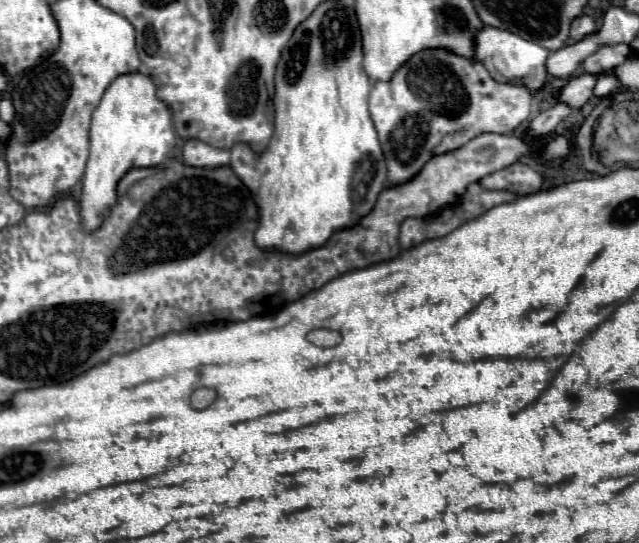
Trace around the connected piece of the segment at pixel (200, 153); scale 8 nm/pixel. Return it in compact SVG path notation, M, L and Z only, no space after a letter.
M187 139L183 145L183 159L187 165L211 169L211 167L229 165L229 151L217 149L217 147L207 145L199 139Z

